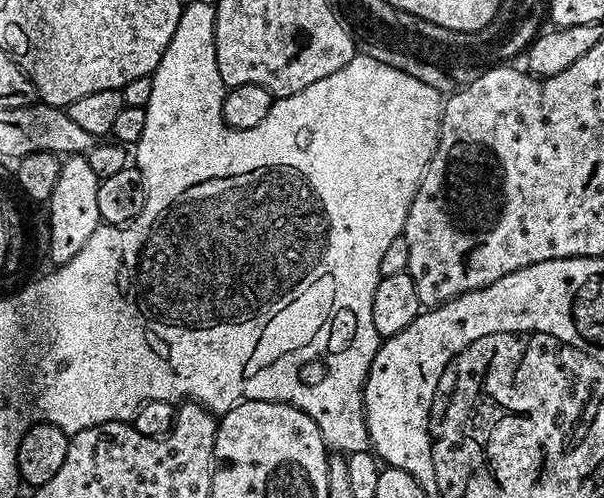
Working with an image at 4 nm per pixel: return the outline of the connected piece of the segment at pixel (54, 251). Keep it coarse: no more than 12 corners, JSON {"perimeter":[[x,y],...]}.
{"perimeter":[[87,154],[61,162],[46,201],[48,255],[70,261],[102,226]]}

